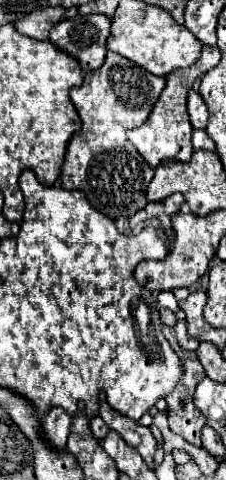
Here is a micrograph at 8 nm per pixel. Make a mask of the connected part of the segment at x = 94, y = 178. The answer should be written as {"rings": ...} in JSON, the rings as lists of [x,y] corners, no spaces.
{"rings":[[[108,51],[104,65],[98,71],[86,73],[80,87],[70,89],[70,99],[80,115],[82,127],[68,143],[60,185],[64,189],[82,191],[90,205],[110,219],[128,219],[144,209],[154,169],[126,139],[126,129],[140,127],[148,119],[162,89],[162,77],[156,77],[126,57]]]}

